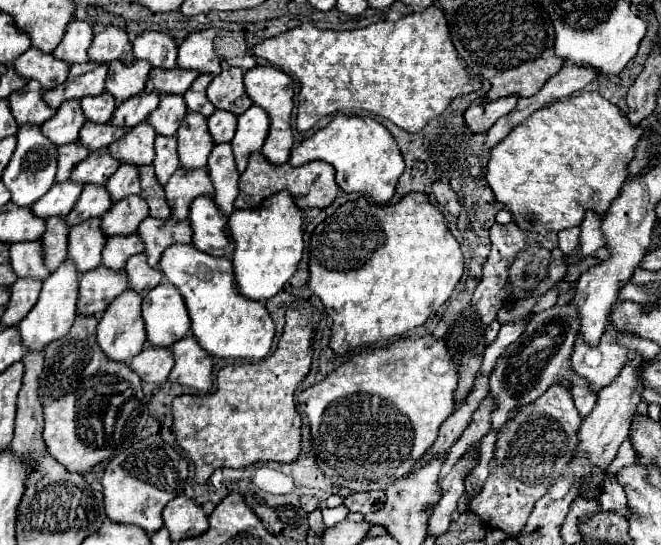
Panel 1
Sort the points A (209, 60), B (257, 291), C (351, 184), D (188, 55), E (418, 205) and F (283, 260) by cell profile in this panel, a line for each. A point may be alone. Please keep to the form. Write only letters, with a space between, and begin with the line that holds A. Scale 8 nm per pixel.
A D
B F
C
E

